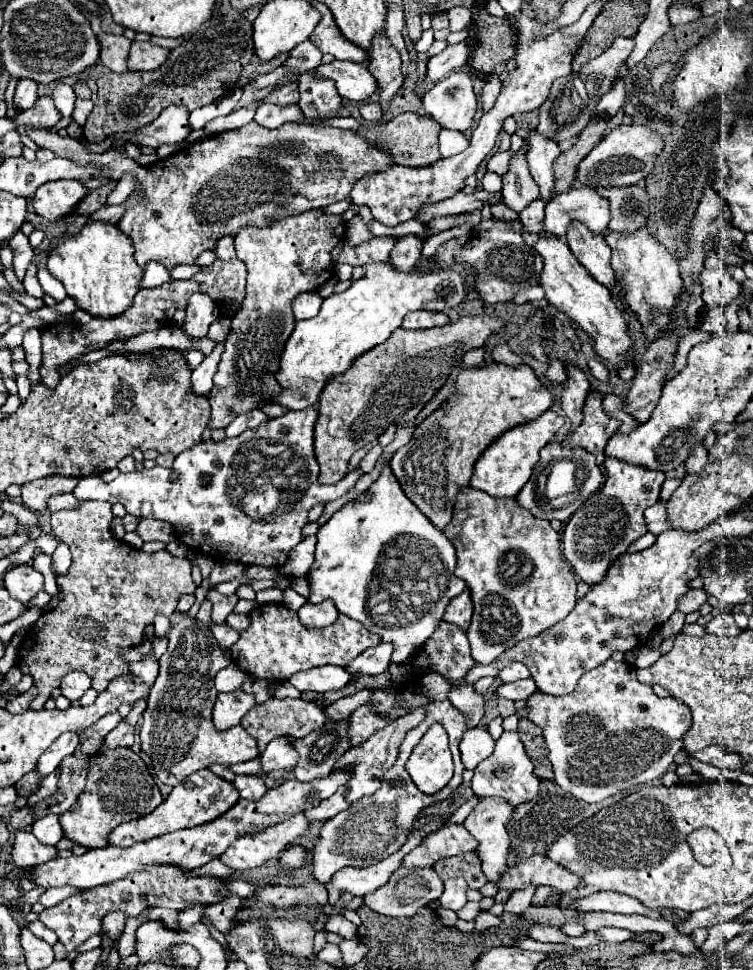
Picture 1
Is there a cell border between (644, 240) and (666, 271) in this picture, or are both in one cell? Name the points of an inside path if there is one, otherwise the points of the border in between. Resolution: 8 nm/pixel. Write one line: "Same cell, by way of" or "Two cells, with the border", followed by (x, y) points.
Same cell, by way of (653, 259)

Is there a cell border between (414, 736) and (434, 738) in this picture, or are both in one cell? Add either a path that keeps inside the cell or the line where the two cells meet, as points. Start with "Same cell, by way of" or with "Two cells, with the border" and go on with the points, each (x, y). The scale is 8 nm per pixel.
Two cells, with the border (454, 773), (454, 761), (449, 749), (448, 733), (441, 724), (434, 724), (429, 727), (429, 730), (425, 733), (423, 739), (419, 741), (406, 764)

